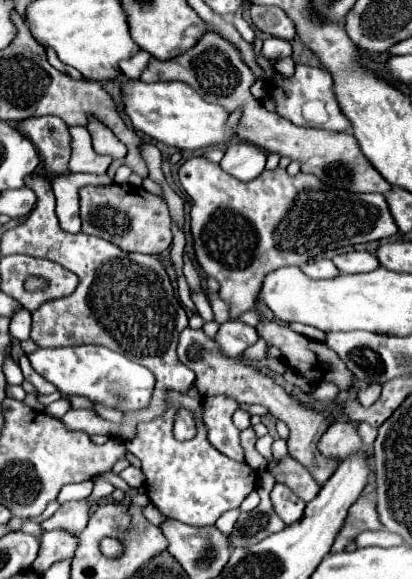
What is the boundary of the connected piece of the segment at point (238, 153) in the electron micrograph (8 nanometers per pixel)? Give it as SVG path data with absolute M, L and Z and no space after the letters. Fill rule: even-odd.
M231 143L223 161L221 161L221 167L233 175L235 179L241 179L241 181L253 181L257 179L263 169L265 169L265 161L267 161L267 151L257 147L257 145L251 145L251 143Z

